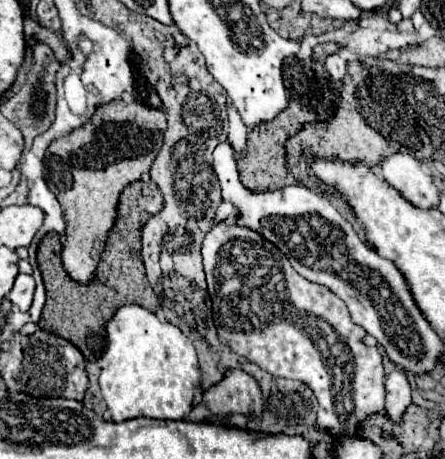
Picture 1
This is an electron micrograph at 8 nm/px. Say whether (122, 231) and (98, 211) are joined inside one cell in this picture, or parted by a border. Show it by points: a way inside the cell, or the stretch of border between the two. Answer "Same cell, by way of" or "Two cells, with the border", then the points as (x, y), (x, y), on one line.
Two cells, with the border (99, 263), (108, 240), (108, 233), (115, 225), (116, 207), (119, 203), (120, 193), (123, 193), (123, 190), (129, 185)

